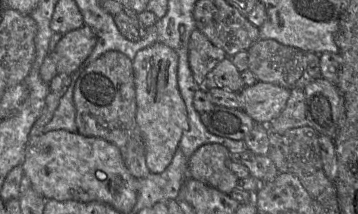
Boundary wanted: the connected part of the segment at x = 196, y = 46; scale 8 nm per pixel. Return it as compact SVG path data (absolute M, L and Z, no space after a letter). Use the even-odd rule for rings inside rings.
M199 29L191 33L188 42L188 62L198 86L204 85L208 73L226 57L226 52L213 44Z

